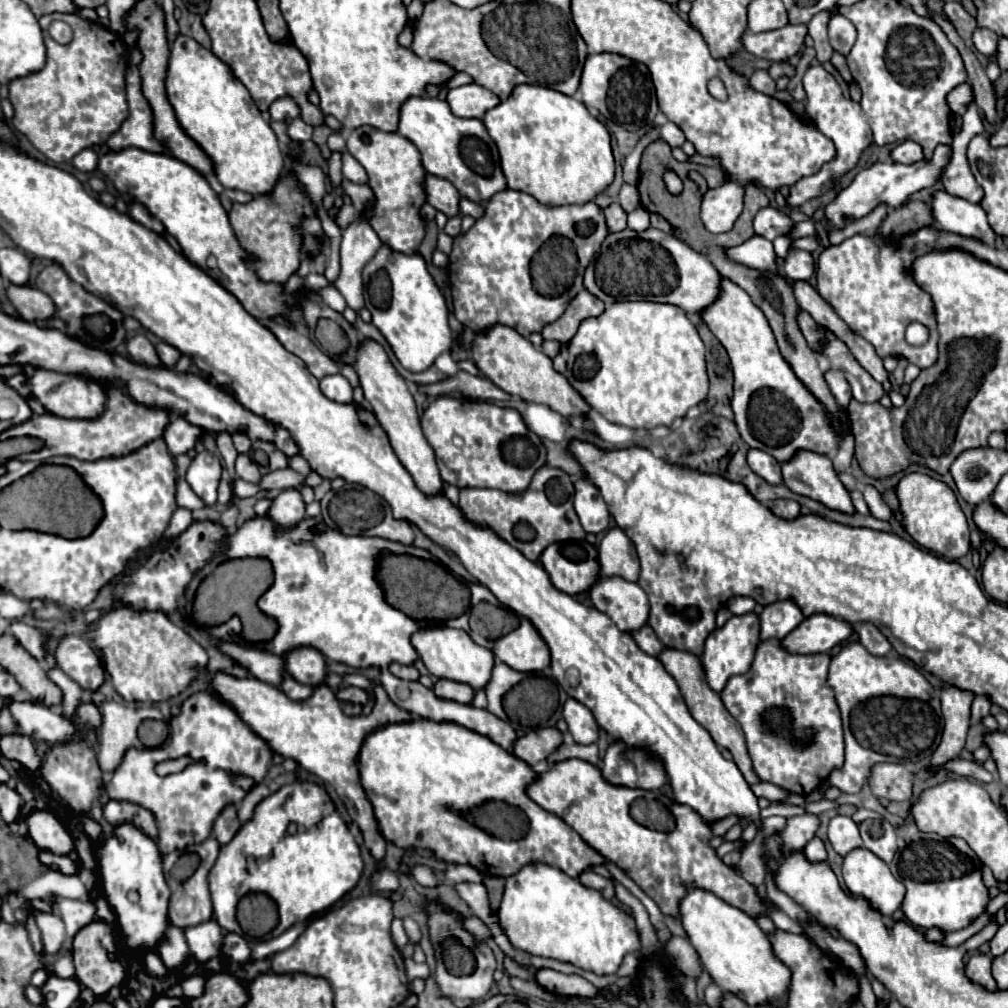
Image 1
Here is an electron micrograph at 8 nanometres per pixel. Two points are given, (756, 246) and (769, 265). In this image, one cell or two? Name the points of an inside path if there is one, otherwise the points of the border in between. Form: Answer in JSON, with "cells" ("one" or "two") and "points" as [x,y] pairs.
{"cells":"one","points":[[768,260]]}

